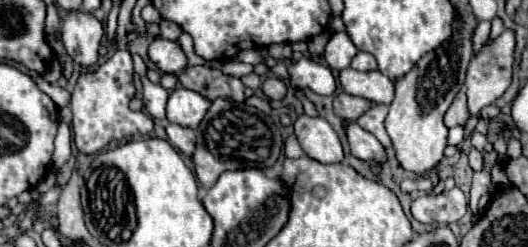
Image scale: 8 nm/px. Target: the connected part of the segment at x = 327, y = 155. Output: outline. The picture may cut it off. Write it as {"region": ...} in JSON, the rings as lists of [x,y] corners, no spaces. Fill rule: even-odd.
{"region":[[[301,114],[295,124],[295,136],[305,150],[305,154],[321,164],[333,164],[343,160],[343,148],[339,142],[339,136],[331,128],[331,124],[317,116],[311,118],[307,114]]]}

